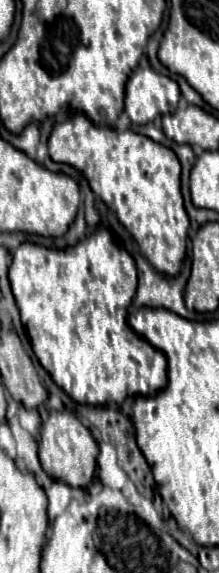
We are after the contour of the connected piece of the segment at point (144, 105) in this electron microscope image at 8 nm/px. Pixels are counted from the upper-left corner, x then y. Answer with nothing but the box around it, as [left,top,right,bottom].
[126,68,178,126]

